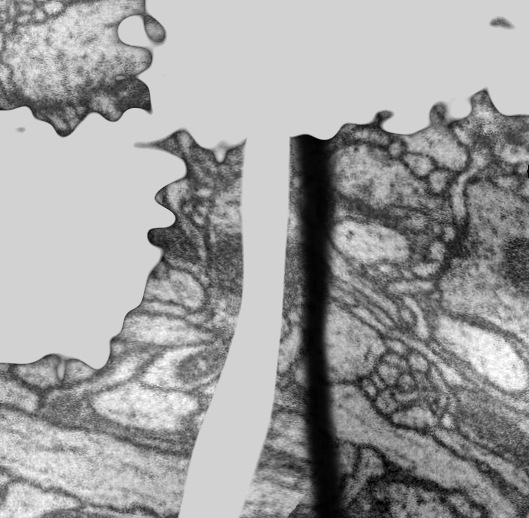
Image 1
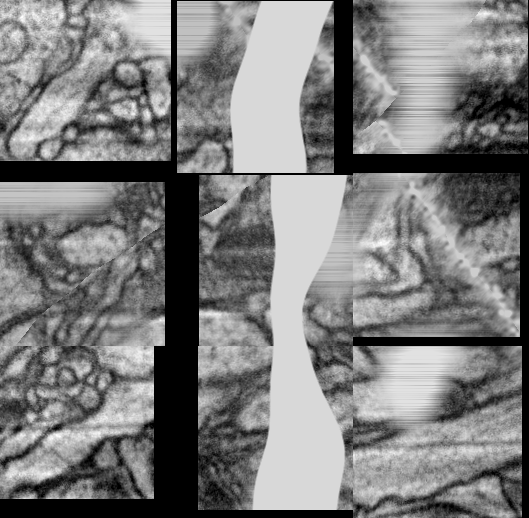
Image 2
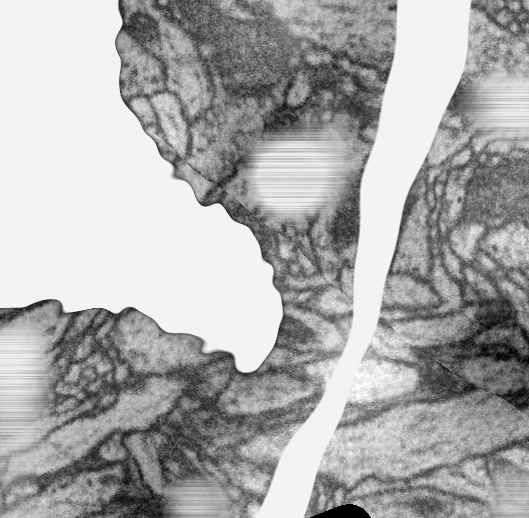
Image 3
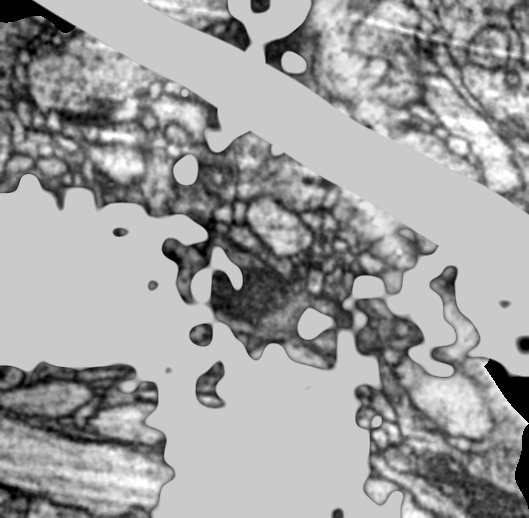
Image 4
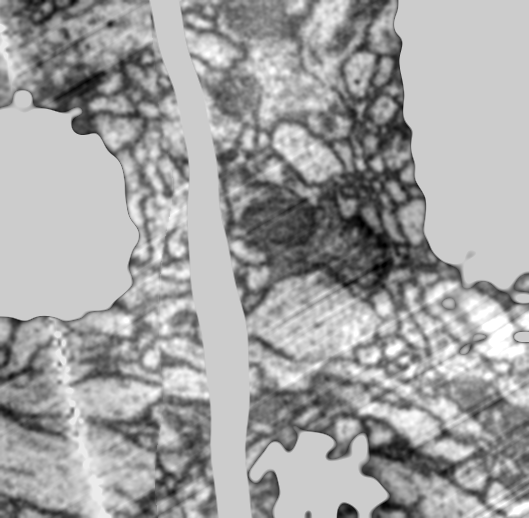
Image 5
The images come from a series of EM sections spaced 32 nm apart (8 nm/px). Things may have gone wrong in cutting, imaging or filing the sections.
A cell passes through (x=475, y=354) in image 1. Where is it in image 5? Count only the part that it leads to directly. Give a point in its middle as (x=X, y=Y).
(x=482, y=323)

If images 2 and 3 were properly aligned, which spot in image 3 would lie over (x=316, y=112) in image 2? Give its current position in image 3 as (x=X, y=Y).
(x=275, y=128)

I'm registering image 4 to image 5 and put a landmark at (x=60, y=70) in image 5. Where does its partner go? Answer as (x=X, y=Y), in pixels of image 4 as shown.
(x=77, y=96)

